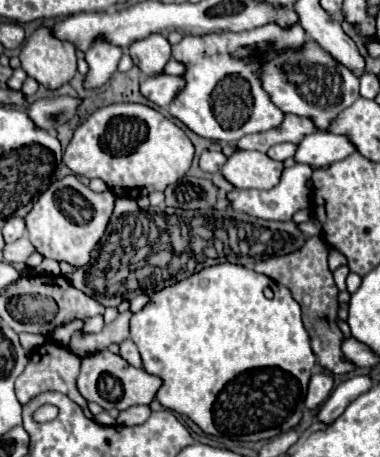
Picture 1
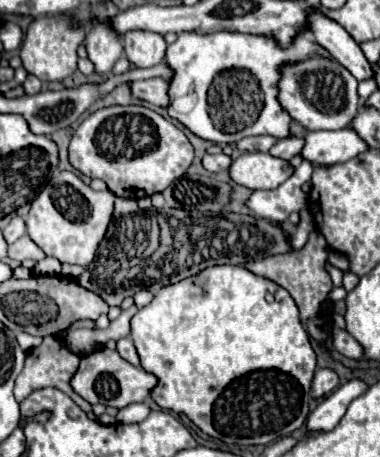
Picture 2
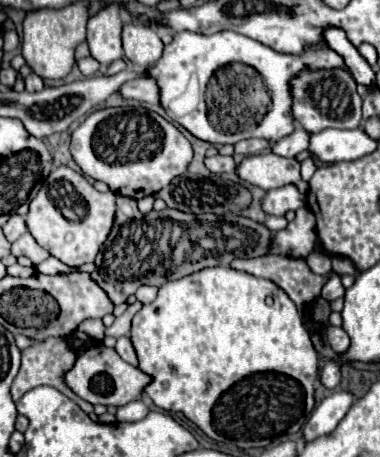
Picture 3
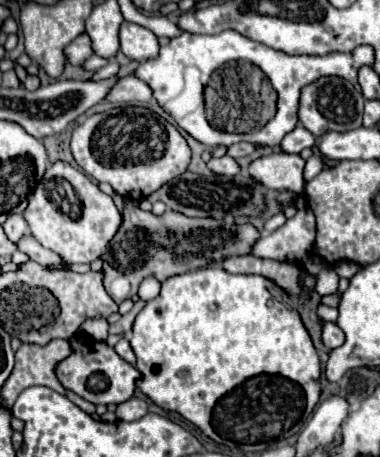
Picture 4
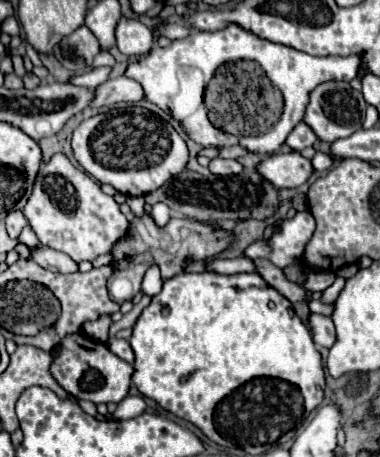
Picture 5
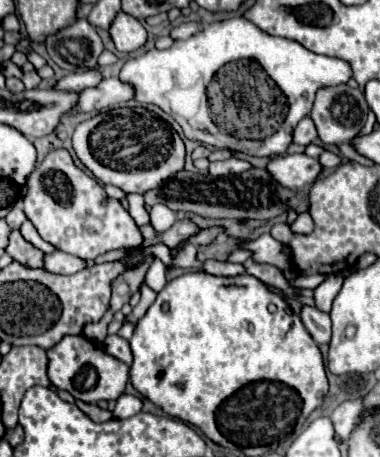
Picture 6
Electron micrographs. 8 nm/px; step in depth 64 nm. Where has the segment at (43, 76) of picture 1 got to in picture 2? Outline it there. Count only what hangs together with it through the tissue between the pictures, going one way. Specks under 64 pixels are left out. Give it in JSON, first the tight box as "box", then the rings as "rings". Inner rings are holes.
{"box":[20,16,86,82],"rings":[[[44,16],[36,18],[30,24],[20,48],[22,66],[28,74],[34,74],[42,82],[56,82],[76,72],[76,48],[82,44],[86,32],[72,32],[68,24],[72,24],[72,20],[68,20],[66,16]]]}

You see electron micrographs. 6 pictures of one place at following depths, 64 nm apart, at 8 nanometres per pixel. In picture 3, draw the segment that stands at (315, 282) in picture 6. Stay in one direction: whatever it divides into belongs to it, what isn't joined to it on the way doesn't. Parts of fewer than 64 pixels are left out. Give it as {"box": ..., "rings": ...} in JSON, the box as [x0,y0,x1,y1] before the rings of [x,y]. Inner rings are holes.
{"box":[322,276,344,302],"rings":[[[330,276],[328,278],[328,284],[322,288],[322,298],[324,300],[328,300],[328,302],[332,302],[332,300],[336,300],[336,298],[342,298],[344,296],[344,286],[340,284],[340,276]]]}

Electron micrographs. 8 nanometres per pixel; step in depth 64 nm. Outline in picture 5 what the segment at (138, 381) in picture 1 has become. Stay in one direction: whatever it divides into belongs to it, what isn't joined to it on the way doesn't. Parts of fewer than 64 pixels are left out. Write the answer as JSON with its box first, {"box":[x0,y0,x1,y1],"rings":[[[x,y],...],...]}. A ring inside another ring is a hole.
{"box":[52,334,134,404],"rings":[[[72,334],[66,336],[60,342],[62,350],[58,354],[54,354],[54,362],[52,362],[52,376],[56,378],[56,382],[74,398],[80,400],[90,400],[94,404],[108,404],[108,402],[120,402],[128,396],[130,384],[132,384],[132,374],[134,374],[134,366],[120,360],[116,354],[110,352],[110,348],[102,342],[90,340],[84,334]]]}

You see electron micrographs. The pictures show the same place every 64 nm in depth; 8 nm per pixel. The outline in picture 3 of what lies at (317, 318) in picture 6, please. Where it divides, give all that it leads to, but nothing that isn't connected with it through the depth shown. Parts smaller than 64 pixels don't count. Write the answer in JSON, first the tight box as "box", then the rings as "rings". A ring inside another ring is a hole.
{"box":[326,326,350,354],"rings":[[[330,326],[328,332],[326,332],[326,336],[328,336],[328,344],[330,344],[338,354],[348,352],[348,348],[350,348],[350,336],[348,336],[342,328]]]}

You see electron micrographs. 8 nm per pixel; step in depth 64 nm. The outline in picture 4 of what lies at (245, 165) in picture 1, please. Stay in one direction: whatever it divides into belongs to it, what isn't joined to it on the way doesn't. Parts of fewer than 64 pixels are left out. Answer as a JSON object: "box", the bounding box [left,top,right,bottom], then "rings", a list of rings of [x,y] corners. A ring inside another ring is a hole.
{"box":[248,152,304,194],"rings":[[[274,152],[256,158],[248,164],[248,174],[252,180],[260,182],[270,190],[292,190],[296,194],[304,192],[304,160],[298,154]]]}

